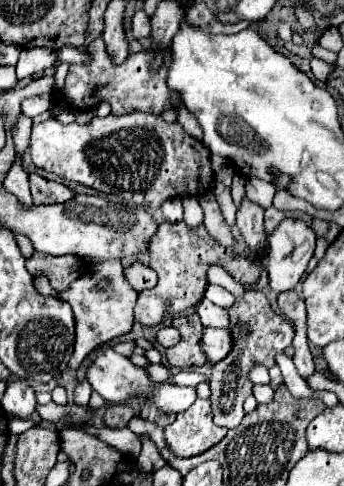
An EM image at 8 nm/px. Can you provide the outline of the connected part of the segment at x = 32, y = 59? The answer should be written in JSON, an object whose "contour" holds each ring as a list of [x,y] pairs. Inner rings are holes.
{"contour":[[[24,48],[16,64],[18,78],[32,76],[32,72],[46,70],[56,62],[56,54],[50,48]]]}

